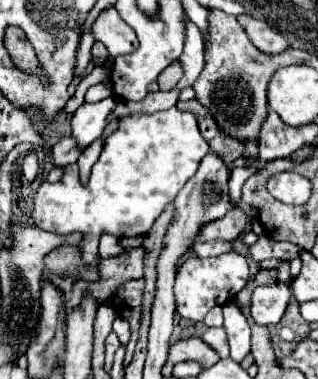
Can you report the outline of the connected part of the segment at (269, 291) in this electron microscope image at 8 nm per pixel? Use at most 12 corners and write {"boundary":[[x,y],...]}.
{"boundary":[[285,283],[253,291],[251,315],[259,325],[277,325],[291,291]]}

